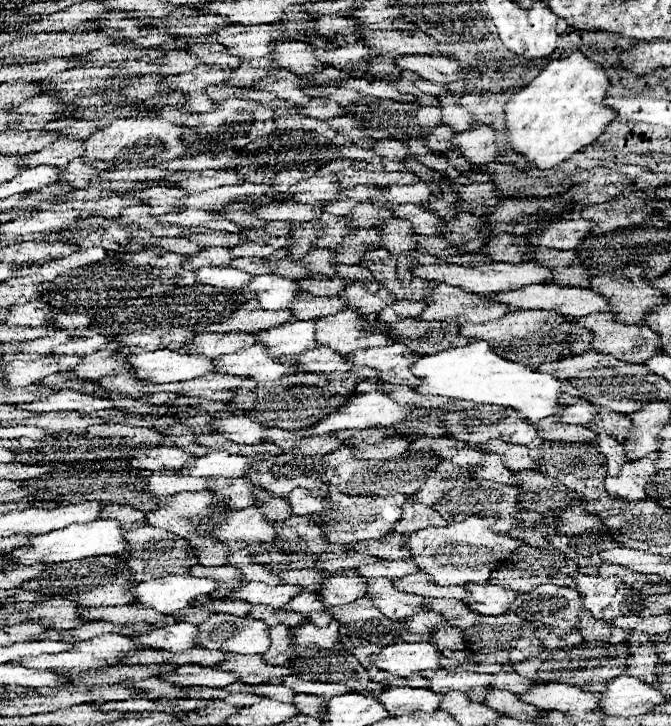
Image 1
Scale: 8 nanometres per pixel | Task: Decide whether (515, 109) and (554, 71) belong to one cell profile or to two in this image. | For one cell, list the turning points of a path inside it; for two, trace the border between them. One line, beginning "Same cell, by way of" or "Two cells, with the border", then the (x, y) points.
Same cell, by way of (543, 100)

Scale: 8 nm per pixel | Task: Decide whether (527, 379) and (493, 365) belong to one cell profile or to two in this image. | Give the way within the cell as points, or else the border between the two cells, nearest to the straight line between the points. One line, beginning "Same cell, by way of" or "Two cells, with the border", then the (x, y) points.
Same cell, by way of (510, 369)

